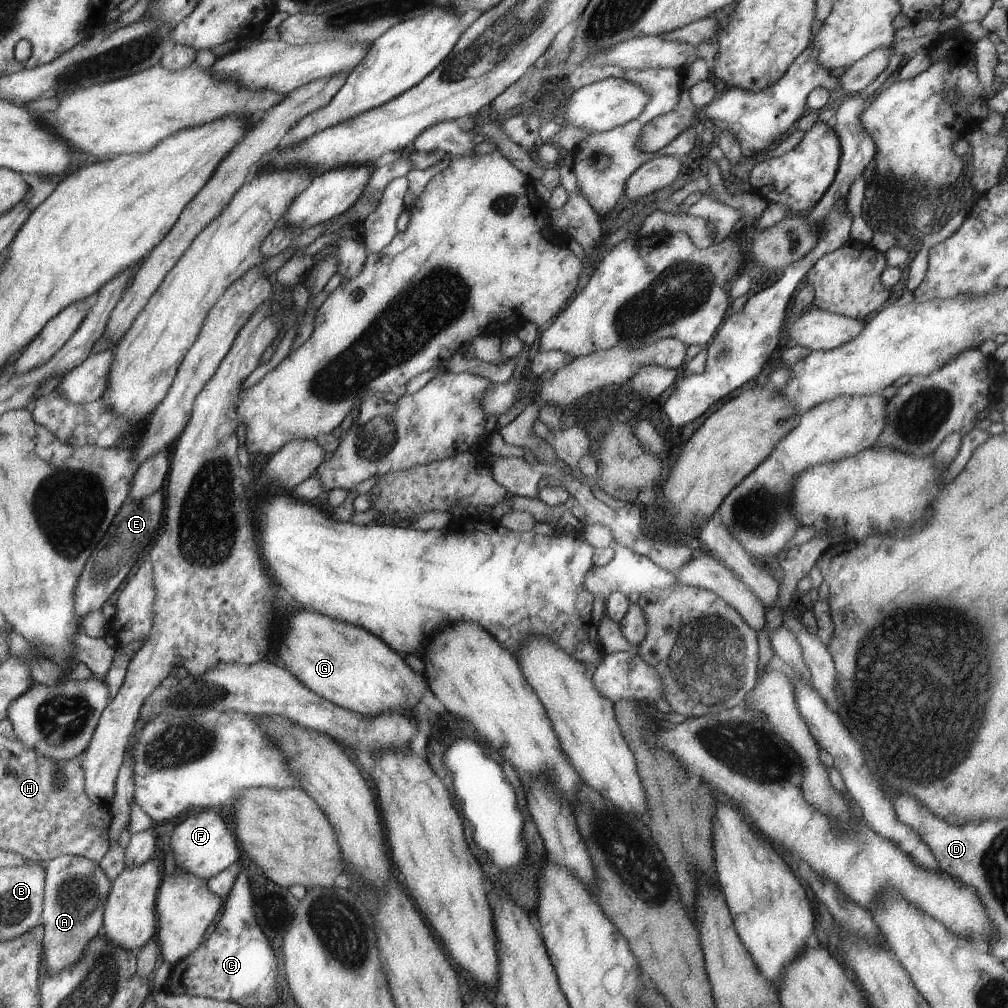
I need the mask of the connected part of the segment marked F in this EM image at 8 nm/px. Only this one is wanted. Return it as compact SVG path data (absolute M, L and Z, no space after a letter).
M205 809L185 818L175 826L173 834L168 839L176 868L181 868L187 874L199 876L202 880L216 876L241 858L241 849L232 823L224 810Z

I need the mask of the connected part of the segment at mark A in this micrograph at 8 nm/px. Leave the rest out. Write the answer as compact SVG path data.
M60 855L52 860L46 861L44 868L44 898L41 912L41 926L43 928L42 935L42 961L41 961L41 977L55 976L59 970L73 966L85 952L85 946L89 942L89 938L95 938L97 932L102 929L102 917L105 907L105 900L109 894L111 883L109 878L102 872L98 864L93 860L76 856L76 855Z

